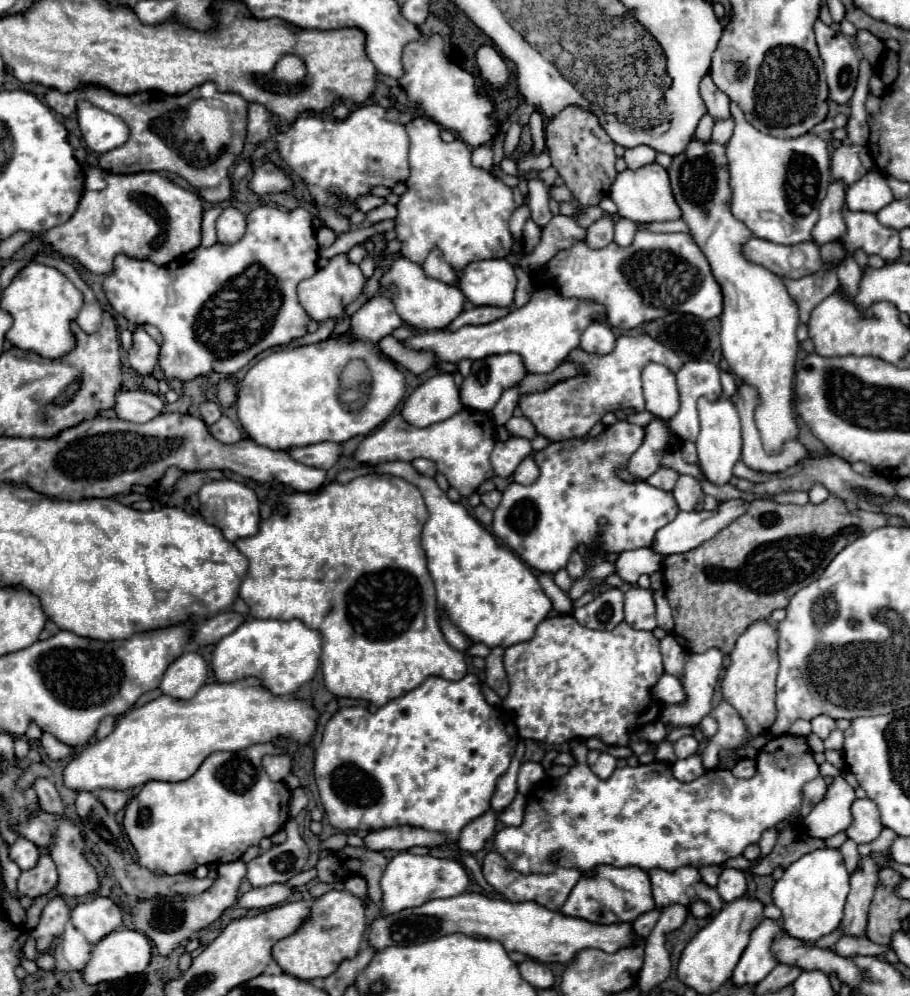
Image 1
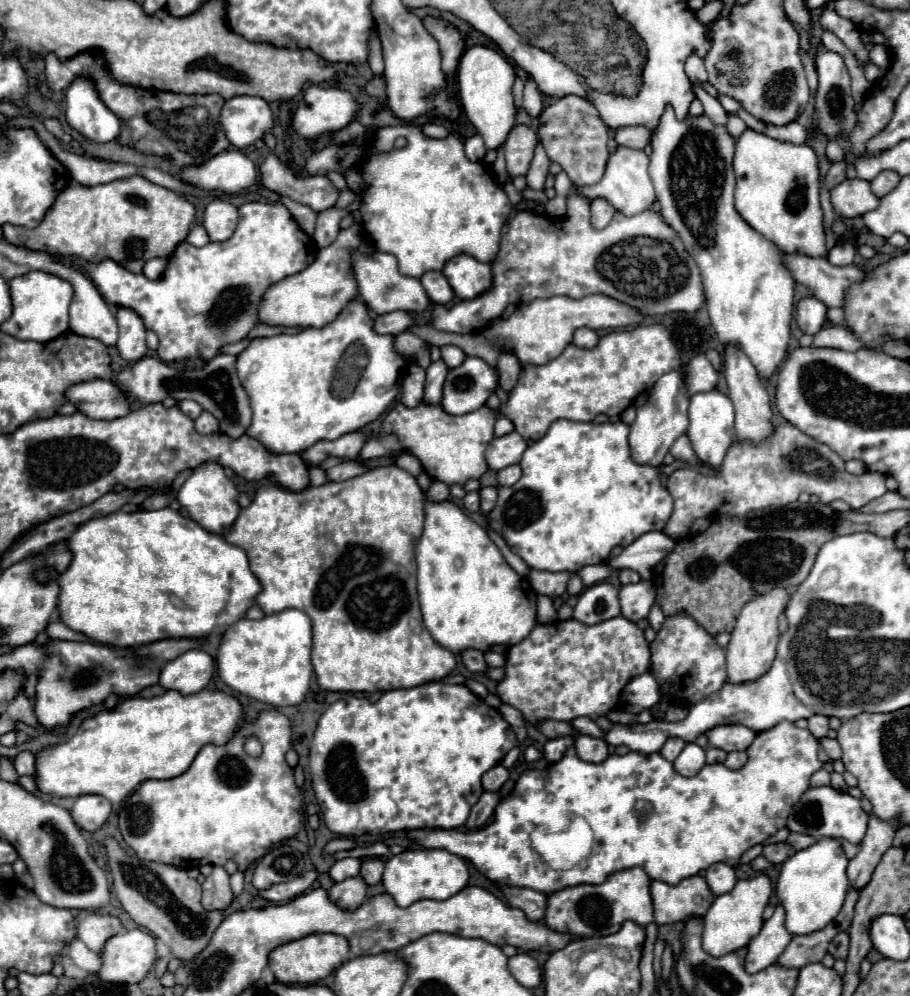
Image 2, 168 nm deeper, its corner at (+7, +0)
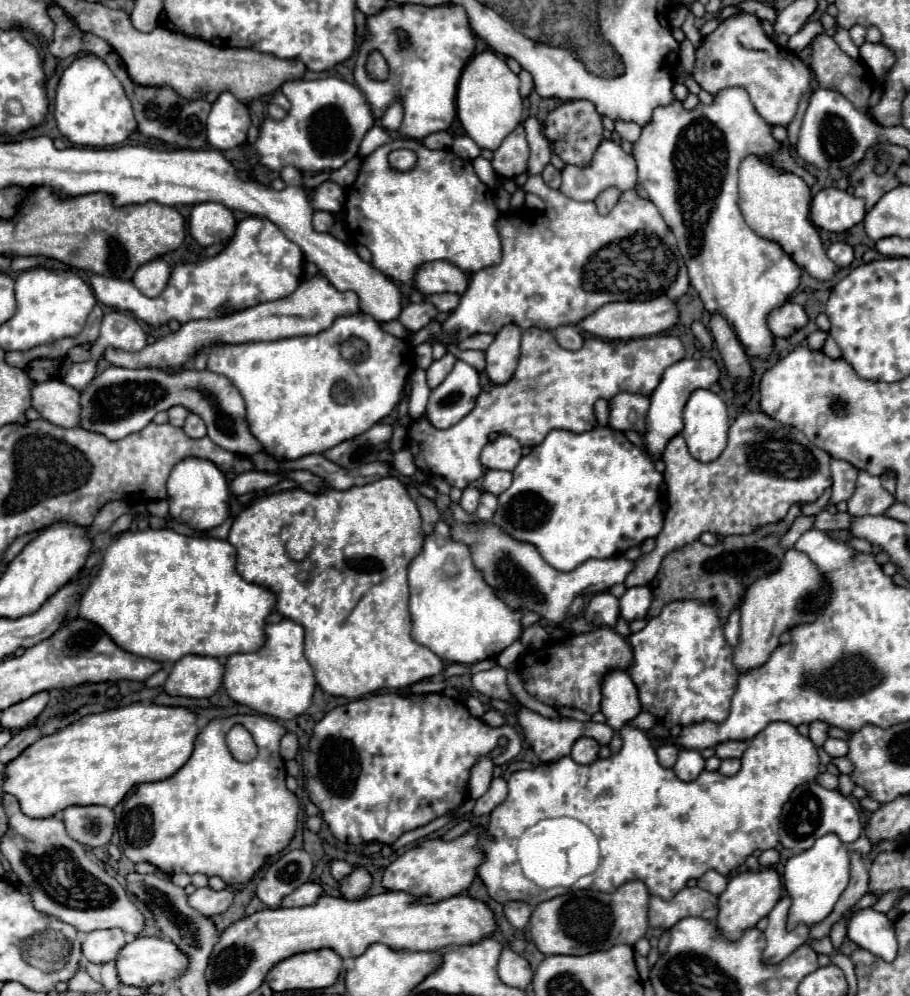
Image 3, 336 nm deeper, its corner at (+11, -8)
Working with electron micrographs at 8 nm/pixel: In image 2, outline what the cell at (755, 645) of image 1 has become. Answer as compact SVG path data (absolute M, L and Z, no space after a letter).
M774 588L772 592L764 596L756 596L756 600L748 602L732 630L730 642L726 646L726 672L730 684L744 684L744 682L756 682L762 678L776 656L776 644L778 644L778 616L784 612L788 604L790 592L784 592L782 588Z

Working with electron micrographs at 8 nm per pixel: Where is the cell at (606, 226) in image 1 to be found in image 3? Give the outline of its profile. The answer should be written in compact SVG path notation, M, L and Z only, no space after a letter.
M606 188L606 190L602 190L600 194L598 194L598 198L594 200L594 204L598 206L598 212L604 216L604 214L608 214L614 206L616 206L616 200L620 198L620 190L618 188Z

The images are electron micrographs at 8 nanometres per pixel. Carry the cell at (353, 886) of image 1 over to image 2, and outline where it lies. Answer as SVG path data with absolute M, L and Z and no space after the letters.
M344 858L338 860L332 868L330 868L330 878L334 882L342 882L348 878L356 878L360 874L360 860L358 858Z

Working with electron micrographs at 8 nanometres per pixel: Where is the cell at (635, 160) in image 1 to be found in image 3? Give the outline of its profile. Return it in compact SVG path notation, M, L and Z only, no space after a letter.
M616 120L616 132L618 132L624 140L628 140L628 142L636 142L638 136L640 136L640 132L642 132L642 128L640 128L636 122Z

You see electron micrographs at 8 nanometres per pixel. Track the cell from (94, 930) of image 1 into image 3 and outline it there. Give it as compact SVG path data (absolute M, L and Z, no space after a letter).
M120 928L94 930L86 934L86 940L82 942L82 954L94 964L104 964L116 960L124 944L126 944L126 934Z

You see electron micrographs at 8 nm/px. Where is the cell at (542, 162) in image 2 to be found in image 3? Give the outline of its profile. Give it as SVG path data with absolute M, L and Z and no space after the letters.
M530 116L524 120L526 140L530 144L530 162L528 162L528 174L540 174L544 166L550 162L550 142L546 140L542 132L542 124L538 118Z

